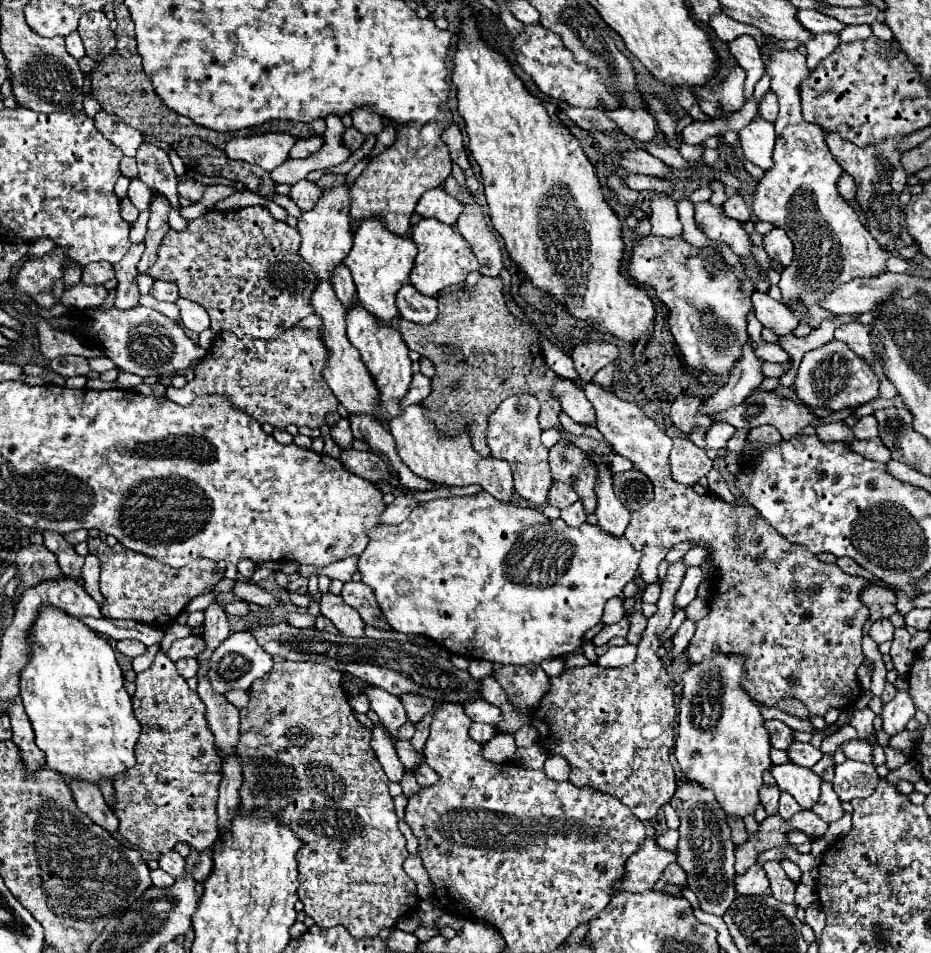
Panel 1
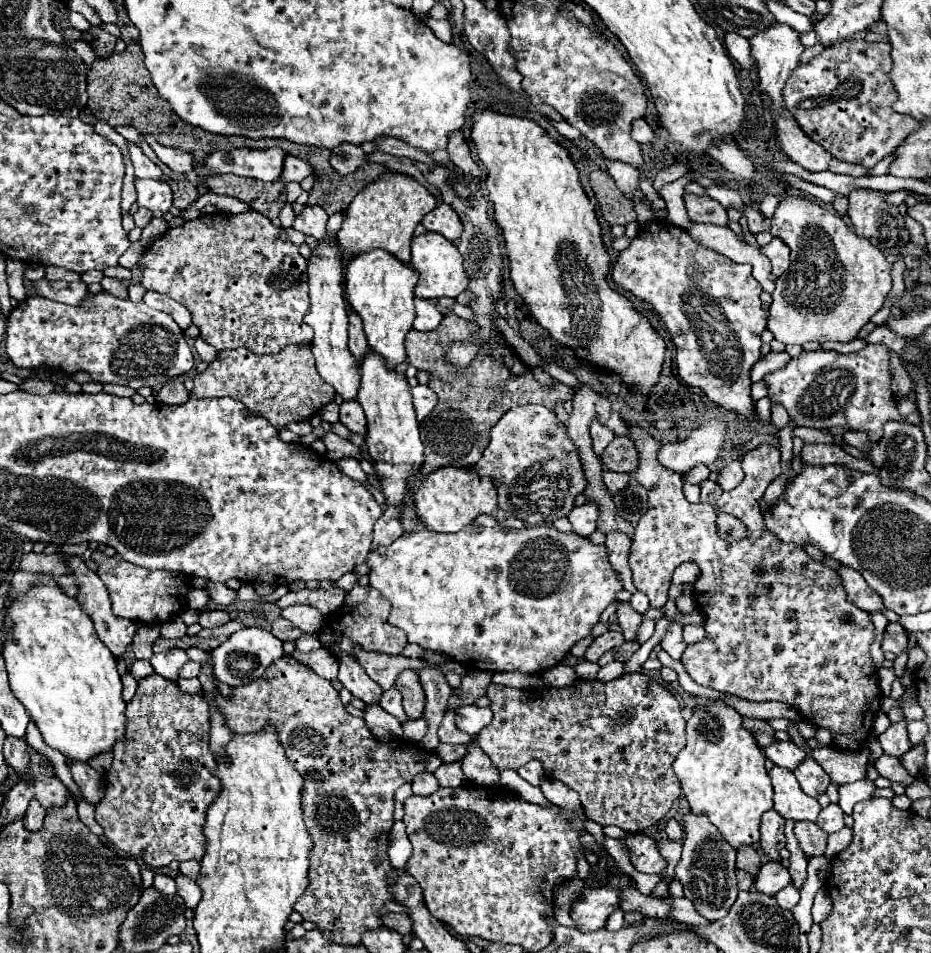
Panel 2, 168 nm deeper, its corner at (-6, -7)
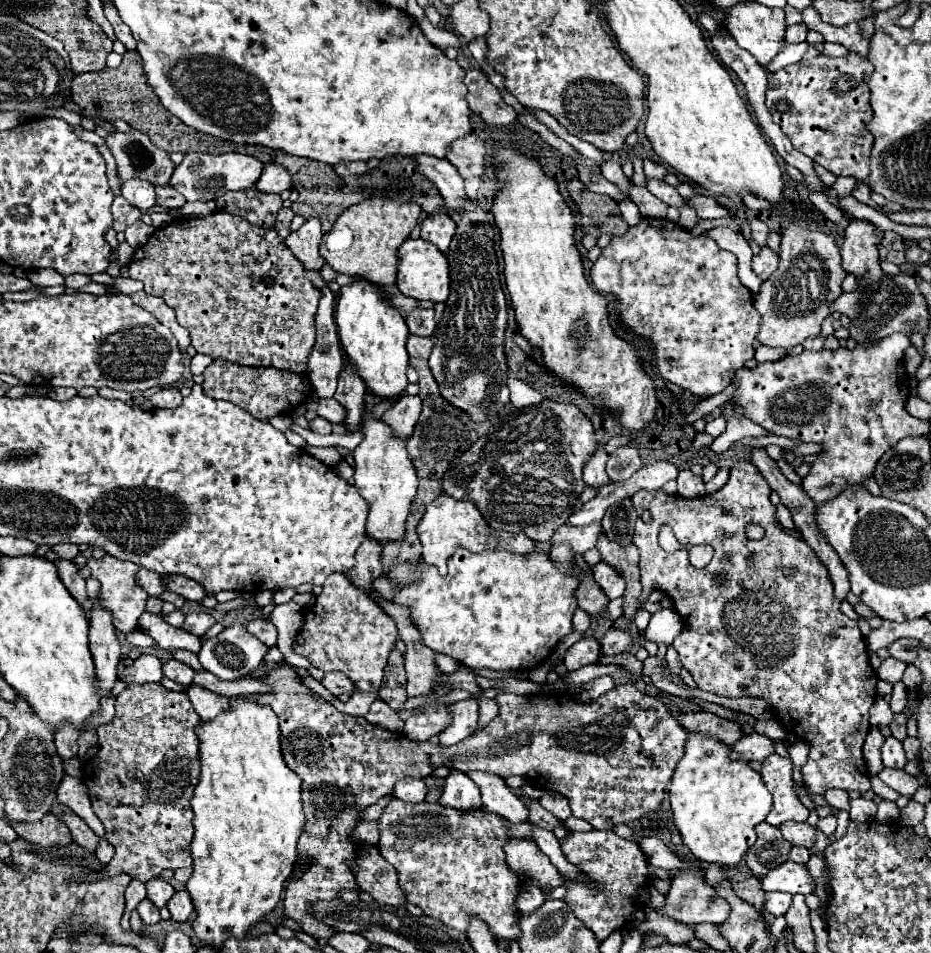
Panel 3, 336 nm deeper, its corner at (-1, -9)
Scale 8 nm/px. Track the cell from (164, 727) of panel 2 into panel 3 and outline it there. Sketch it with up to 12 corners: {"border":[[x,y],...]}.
{"border":[[128,686],[84,764],[120,872],[192,866],[200,718]]}

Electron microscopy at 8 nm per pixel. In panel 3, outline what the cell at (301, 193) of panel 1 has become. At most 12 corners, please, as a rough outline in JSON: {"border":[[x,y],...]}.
{"border":[[308,218],[284,240],[292,254],[310,270],[326,262],[320,256],[322,228]]}

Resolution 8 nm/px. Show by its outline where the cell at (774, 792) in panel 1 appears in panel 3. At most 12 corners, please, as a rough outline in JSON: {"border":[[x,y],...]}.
{"border":[[768,822],[756,826],[758,840],[746,864],[762,876],[788,860],[792,844]]}

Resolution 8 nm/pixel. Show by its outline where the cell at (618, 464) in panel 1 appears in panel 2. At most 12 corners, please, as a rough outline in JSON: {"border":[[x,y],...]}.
{"border":[[603,472],[607,492],[625,488],[629,474]]}

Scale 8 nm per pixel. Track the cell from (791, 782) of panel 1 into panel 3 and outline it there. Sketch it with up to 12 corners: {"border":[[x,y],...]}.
{"border":[[772,754],[760,774],[774,796],[766,822],[806,822],[794,792],[792,762]]}

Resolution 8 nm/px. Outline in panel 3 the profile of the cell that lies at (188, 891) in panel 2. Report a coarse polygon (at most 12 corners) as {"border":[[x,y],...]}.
{"border":[[188,890],[168,900],[168,910],[178,922],[188,920],[194,912]]}

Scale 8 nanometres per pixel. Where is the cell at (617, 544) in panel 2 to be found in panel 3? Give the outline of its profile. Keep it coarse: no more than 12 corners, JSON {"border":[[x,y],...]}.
{"border":[[598,562],[594,580],[610,600],[624,594],[626,582],[614,566]]}

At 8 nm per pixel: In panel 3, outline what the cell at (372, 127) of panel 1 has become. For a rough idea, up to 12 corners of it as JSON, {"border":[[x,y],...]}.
{"border":[[414,156],[418,172],[436,184],[452,210],[464,180],[446,158]]}

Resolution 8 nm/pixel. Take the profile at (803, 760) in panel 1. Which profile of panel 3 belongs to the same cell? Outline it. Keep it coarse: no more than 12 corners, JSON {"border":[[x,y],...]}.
{"border":[[762,734],[742,736],[730,748],[732,758],[764,762],[774,740]]}

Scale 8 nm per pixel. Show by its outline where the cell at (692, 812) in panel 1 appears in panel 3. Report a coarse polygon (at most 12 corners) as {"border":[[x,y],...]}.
{"border":[[684,862],[658,912],[684,924],[720,924],[728,902],[704,870]]}

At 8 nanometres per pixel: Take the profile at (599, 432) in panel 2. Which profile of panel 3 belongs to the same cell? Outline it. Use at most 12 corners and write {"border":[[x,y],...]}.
{"border":[[598,446],[586,460],[582,480],[600,488],[610,482],[604,470],[608,452]]}

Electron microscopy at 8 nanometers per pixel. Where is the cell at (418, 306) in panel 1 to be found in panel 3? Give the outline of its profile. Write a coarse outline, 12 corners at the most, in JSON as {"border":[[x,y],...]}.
{"border":[[432,308],[408,314],[410,334],[432,336],[436,322]]}

